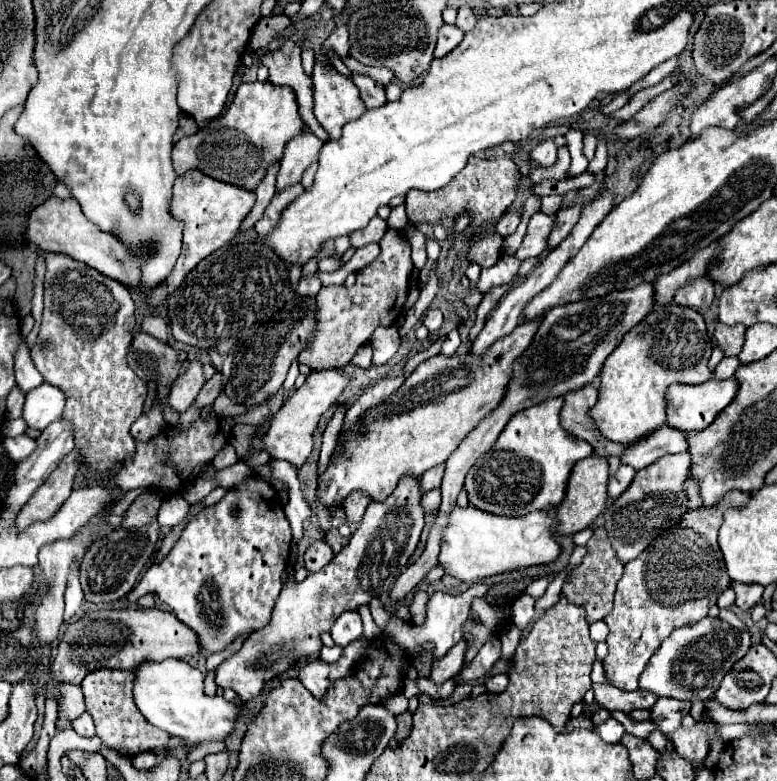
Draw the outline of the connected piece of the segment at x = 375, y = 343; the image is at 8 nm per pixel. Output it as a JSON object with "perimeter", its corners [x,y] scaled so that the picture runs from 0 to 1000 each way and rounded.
{"perimeter":[[[488,417],[480,430],[477,430],[477,443],[480,443],[480,466],[495,466],[503,453],[511,451],[514,446],[514,428],[511,428],[511,417]]]}

